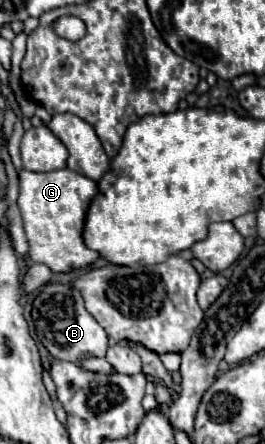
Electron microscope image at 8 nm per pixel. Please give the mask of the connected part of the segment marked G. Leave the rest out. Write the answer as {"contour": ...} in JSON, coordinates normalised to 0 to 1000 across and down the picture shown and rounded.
{"contour":[[[260,378],[208,387],[72,387],[72,473],[109,541],[109,577],[125,590],[177,595],[200,613],[268,613],[343,599],[374,572],[313,545],[313,509],[336,459],[366,437],[366,410]]]}

